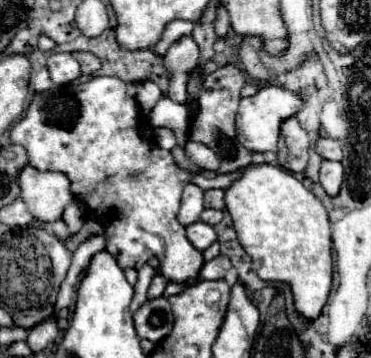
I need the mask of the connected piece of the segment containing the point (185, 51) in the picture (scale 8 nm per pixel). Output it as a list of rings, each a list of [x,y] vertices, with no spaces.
[[[181,37],[167,49],[165,65],[167,69],[173,71],[173,79],[169,83],[167,95],[173,101],[179,101],[179,103],[187,101],[185,83],[189,79],[189,71],[197,65],[197,59],[199,59],[199,47],[193,41],[193,37]]]

